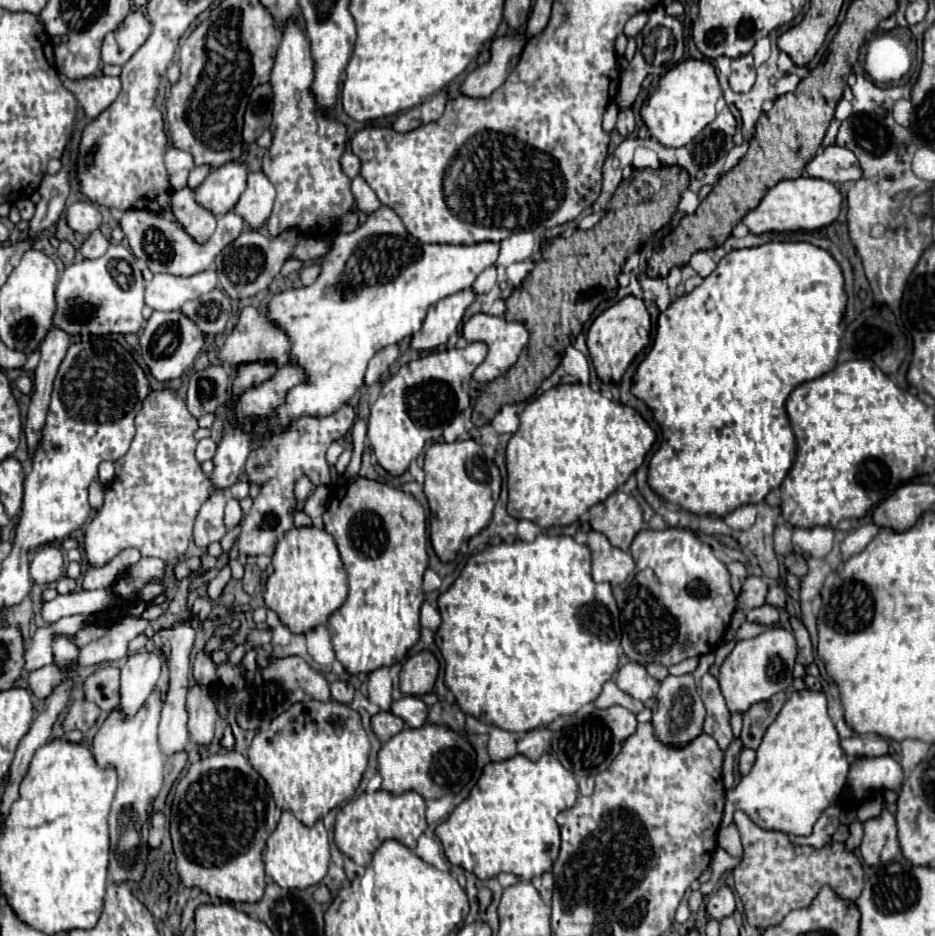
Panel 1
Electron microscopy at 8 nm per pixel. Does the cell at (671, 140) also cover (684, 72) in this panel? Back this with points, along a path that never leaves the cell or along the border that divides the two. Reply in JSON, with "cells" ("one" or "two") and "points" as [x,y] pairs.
{"cells":"one","points":[[677,130],[690,105]]}

